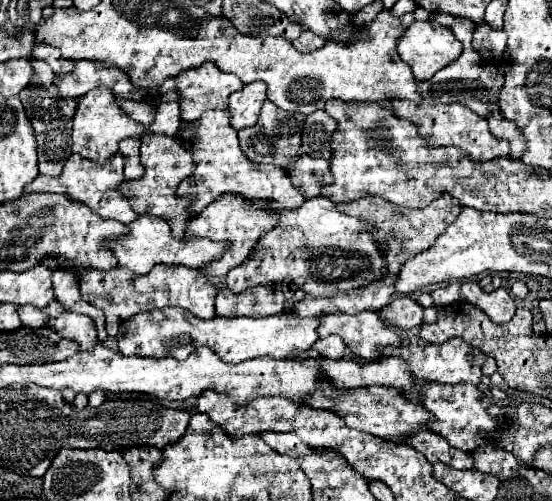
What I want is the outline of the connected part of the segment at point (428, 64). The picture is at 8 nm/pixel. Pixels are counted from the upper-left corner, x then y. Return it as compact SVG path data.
M433 20L413 22L397 42L401 60L411 66L417 80L429 80L435 72L457 60L461 48L451 28Z

